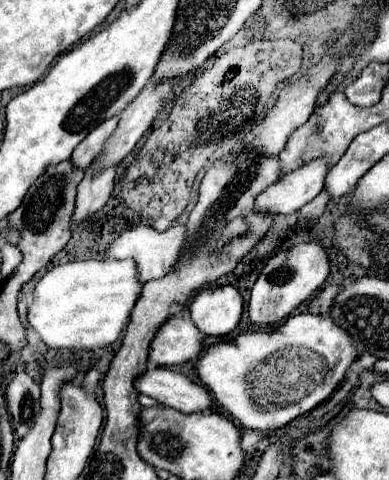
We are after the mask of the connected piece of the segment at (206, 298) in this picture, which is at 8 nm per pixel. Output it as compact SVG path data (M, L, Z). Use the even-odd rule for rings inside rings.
M231 285L201 289L191 305L189 315L203 335L221 337L235 329L243 313L243 299Z

